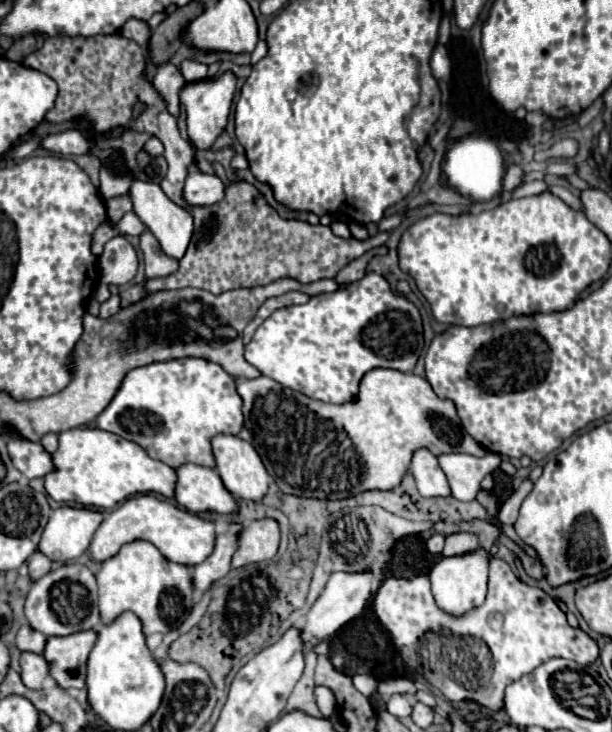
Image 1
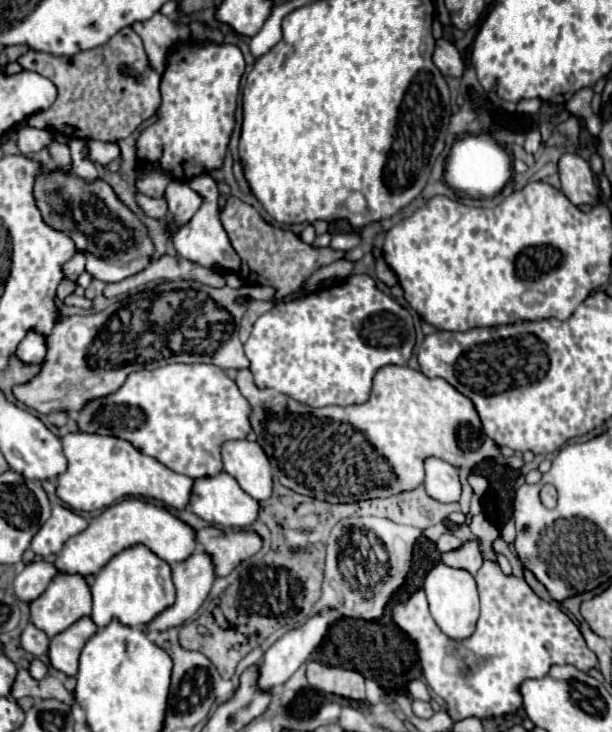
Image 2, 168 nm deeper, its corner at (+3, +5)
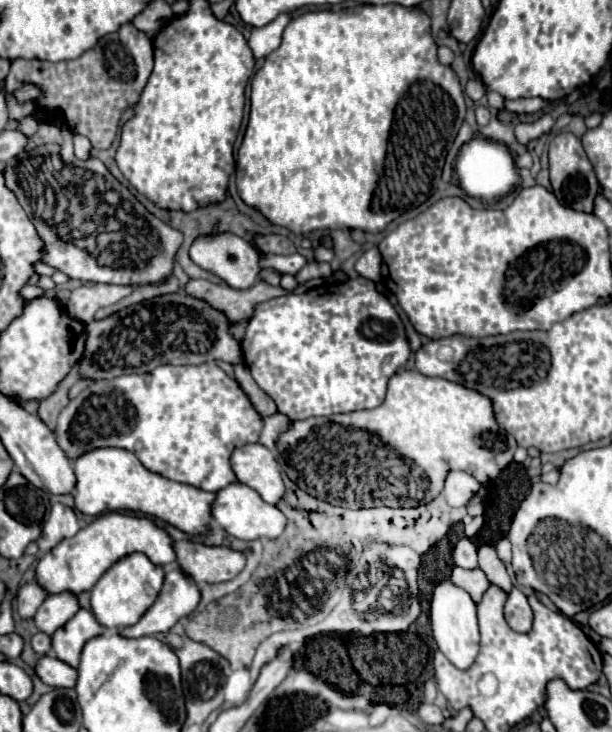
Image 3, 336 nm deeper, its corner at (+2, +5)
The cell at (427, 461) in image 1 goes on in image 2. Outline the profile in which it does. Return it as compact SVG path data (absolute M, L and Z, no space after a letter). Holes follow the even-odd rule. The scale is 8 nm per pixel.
M428 458L428 462L424 462L424 468L426 468L424 488L434 500L438 502L458 502L460 500L462 484L458 478L458 470L454 466L438 458Z

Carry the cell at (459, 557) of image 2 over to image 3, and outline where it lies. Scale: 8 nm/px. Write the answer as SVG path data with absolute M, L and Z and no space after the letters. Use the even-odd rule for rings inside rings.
M453 566L451 582L461 586L463 590L467 590L475 602L481 600L483 592L489 586L489 580L487 580L487 576L485 576L485 572L481 568L477 568L477 570L461 570L459 566Z

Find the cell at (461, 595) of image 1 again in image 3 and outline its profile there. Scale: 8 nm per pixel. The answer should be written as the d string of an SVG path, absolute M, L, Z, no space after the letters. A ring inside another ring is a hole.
M443 580L435 586L431 598L431 628L437 648L461 670L469 668L479 652L479 624L477 624L477 608L473 598L465 594L459 586L453 586L451 580Z

